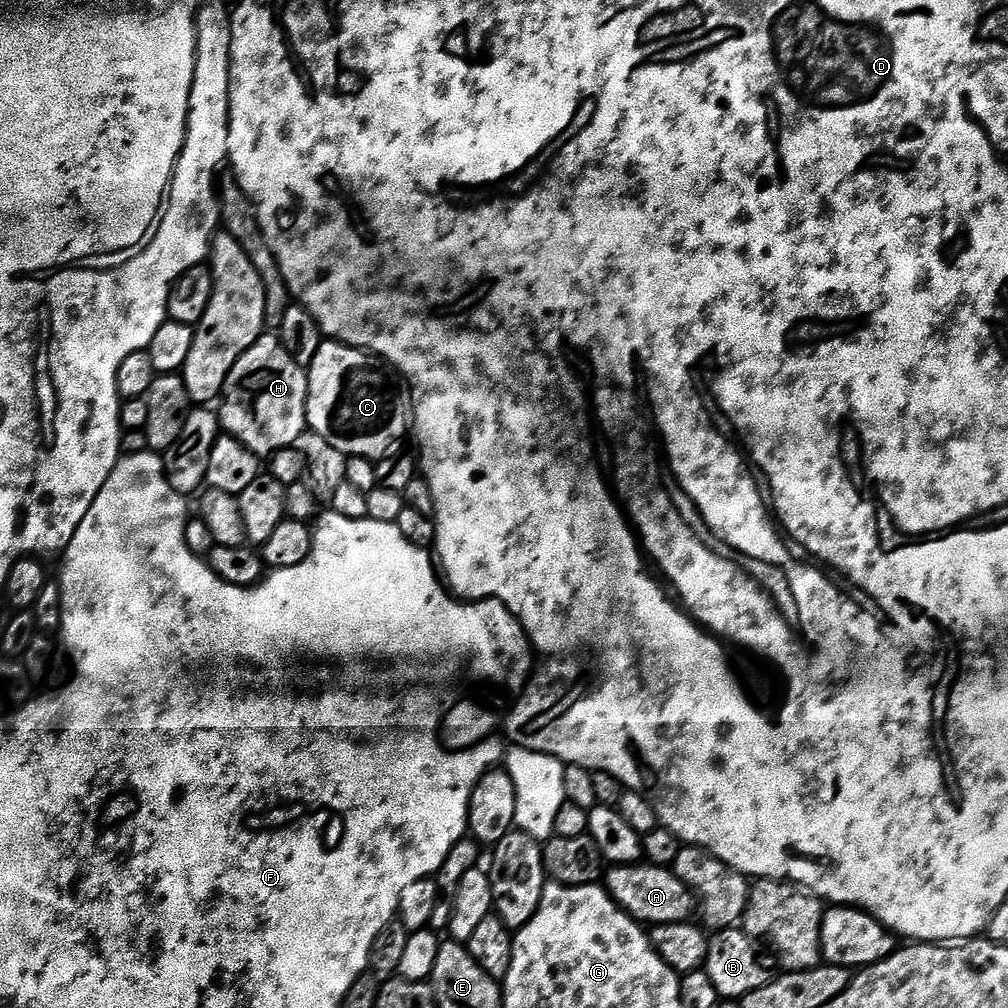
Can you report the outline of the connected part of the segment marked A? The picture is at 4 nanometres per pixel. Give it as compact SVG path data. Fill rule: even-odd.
M647 862L609 867L606 872L606 887L613 900L633 920L644 926L687 924L698 908L696 897L671 868L659 868Z

